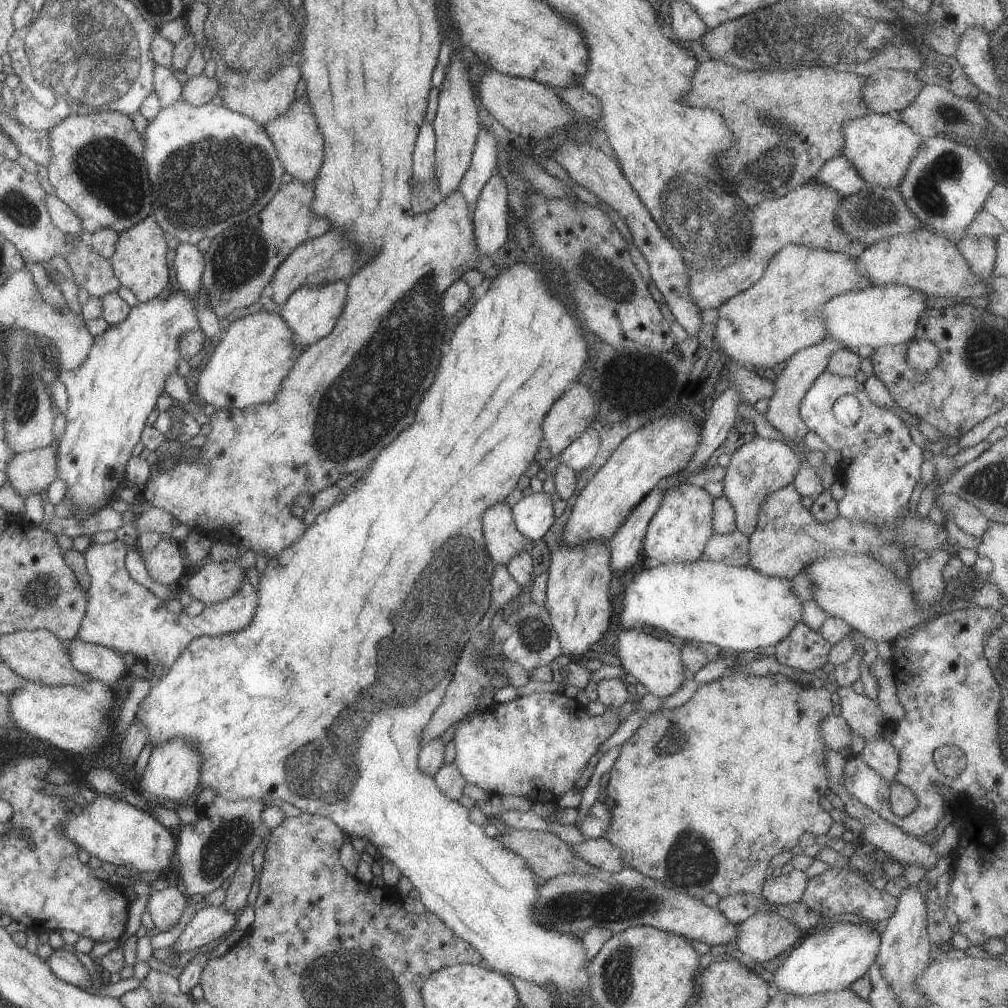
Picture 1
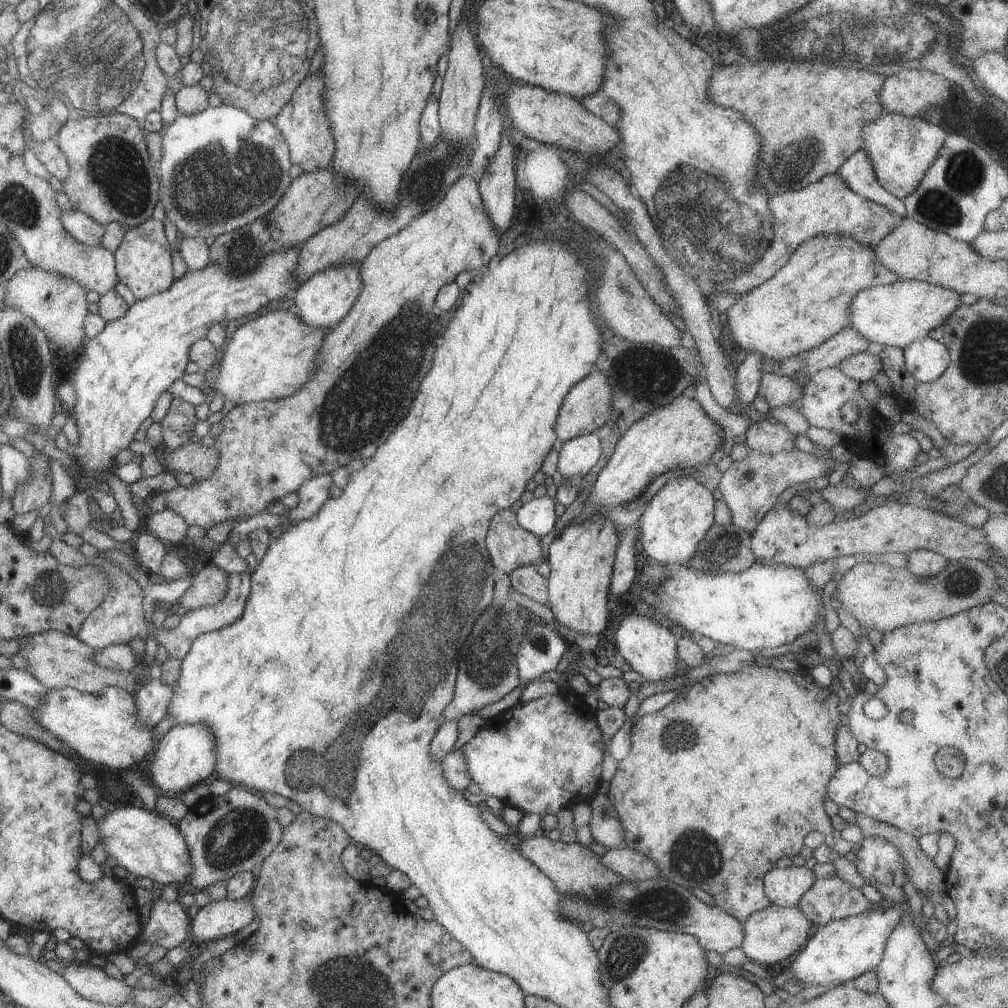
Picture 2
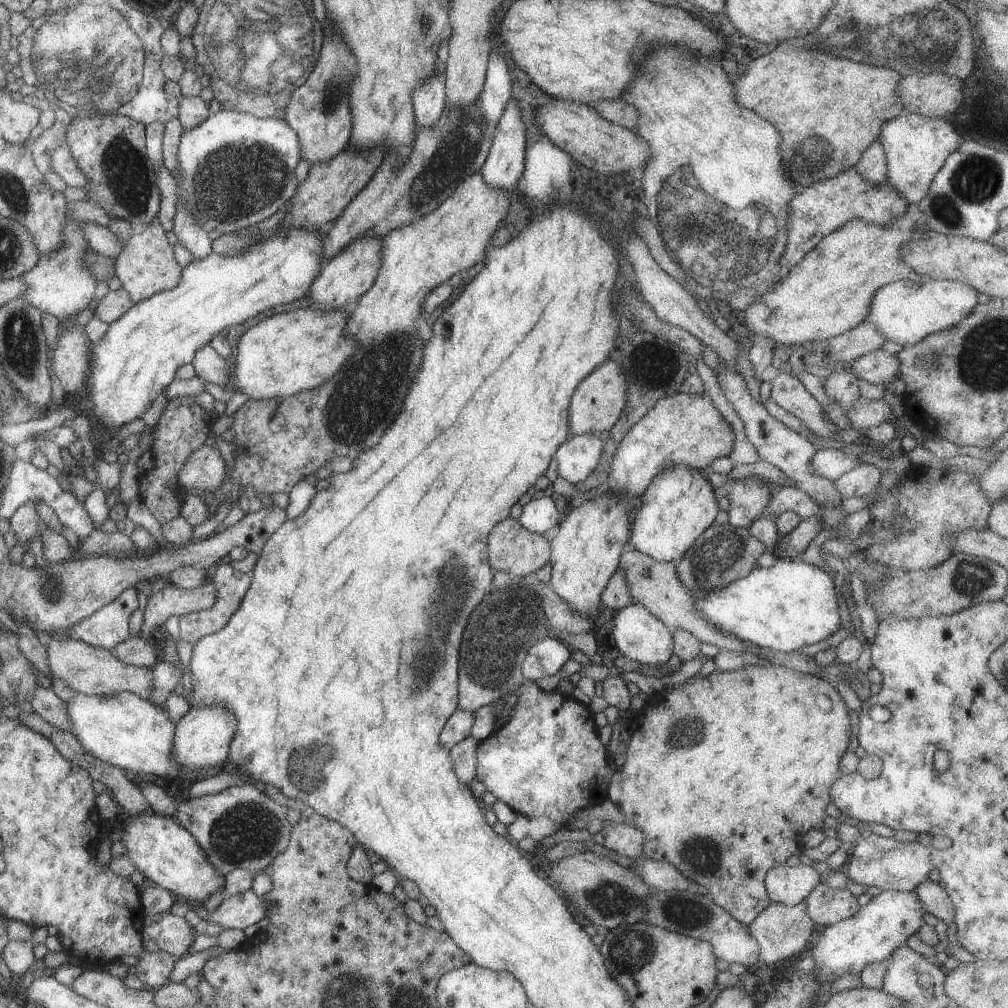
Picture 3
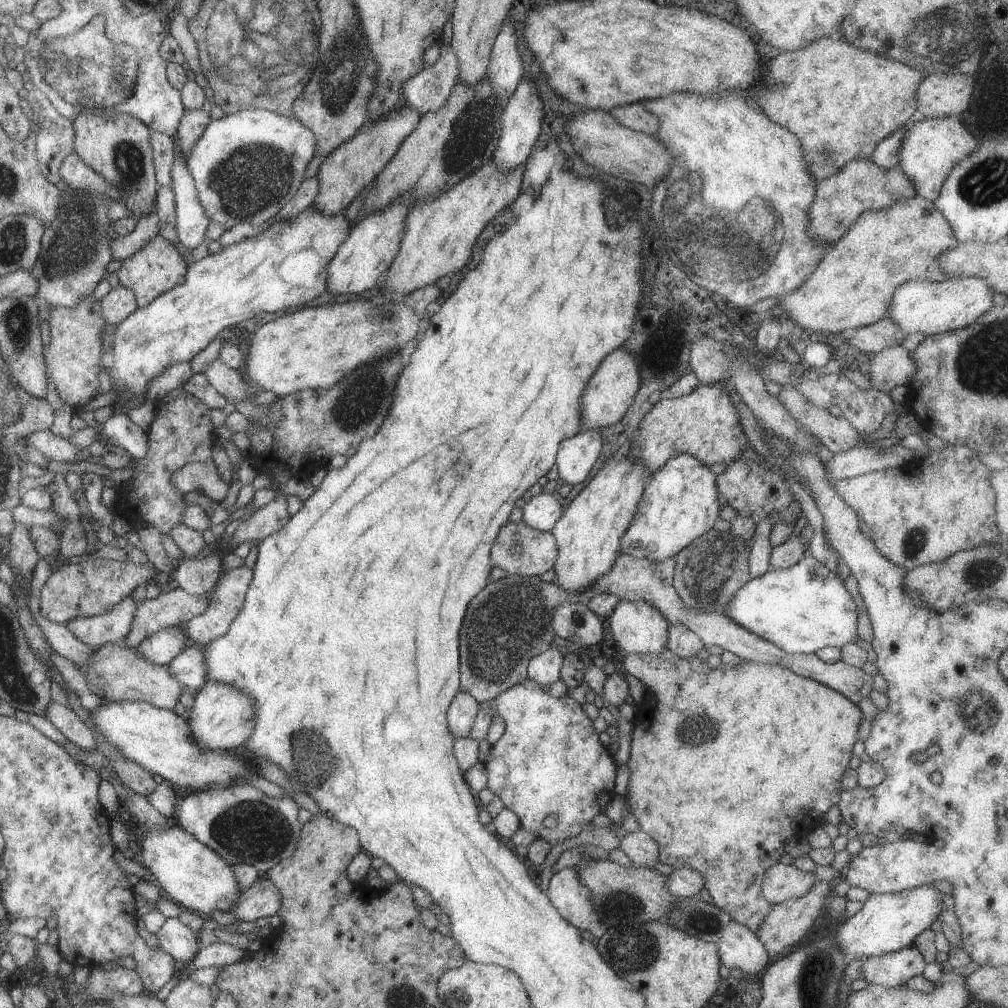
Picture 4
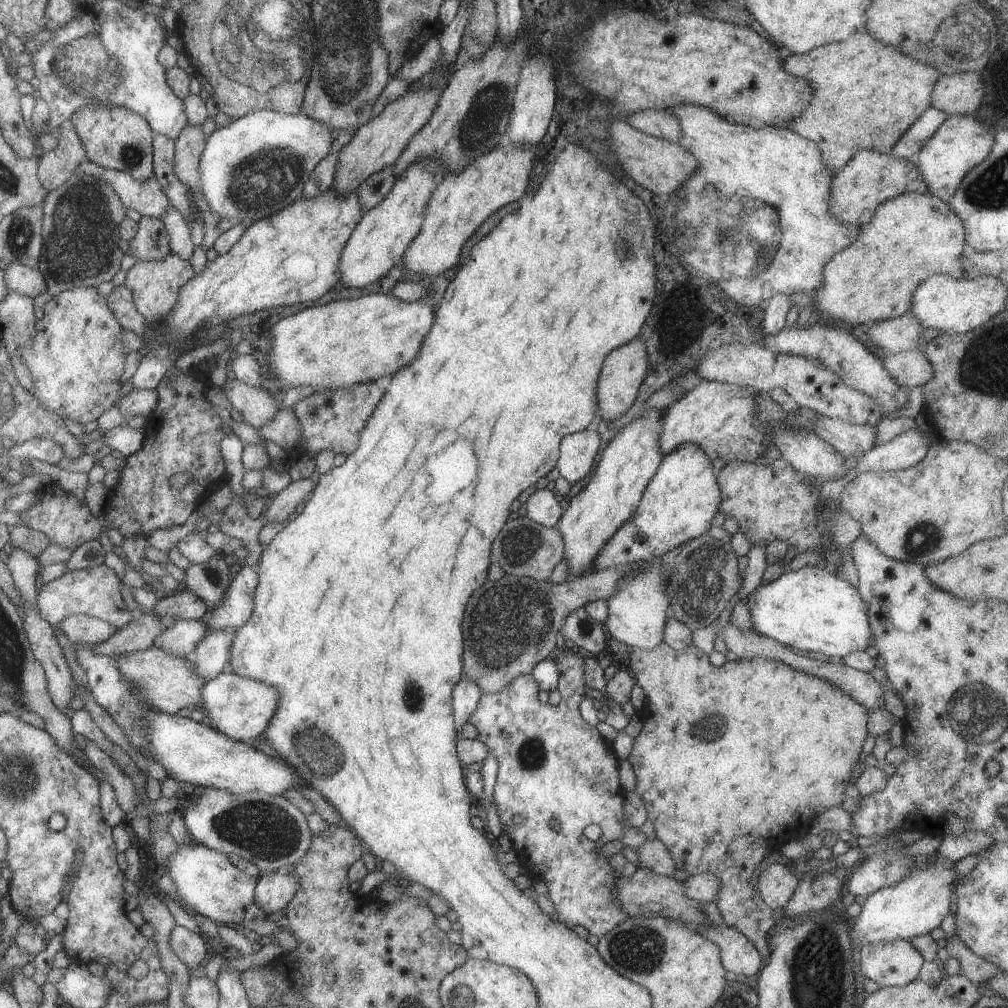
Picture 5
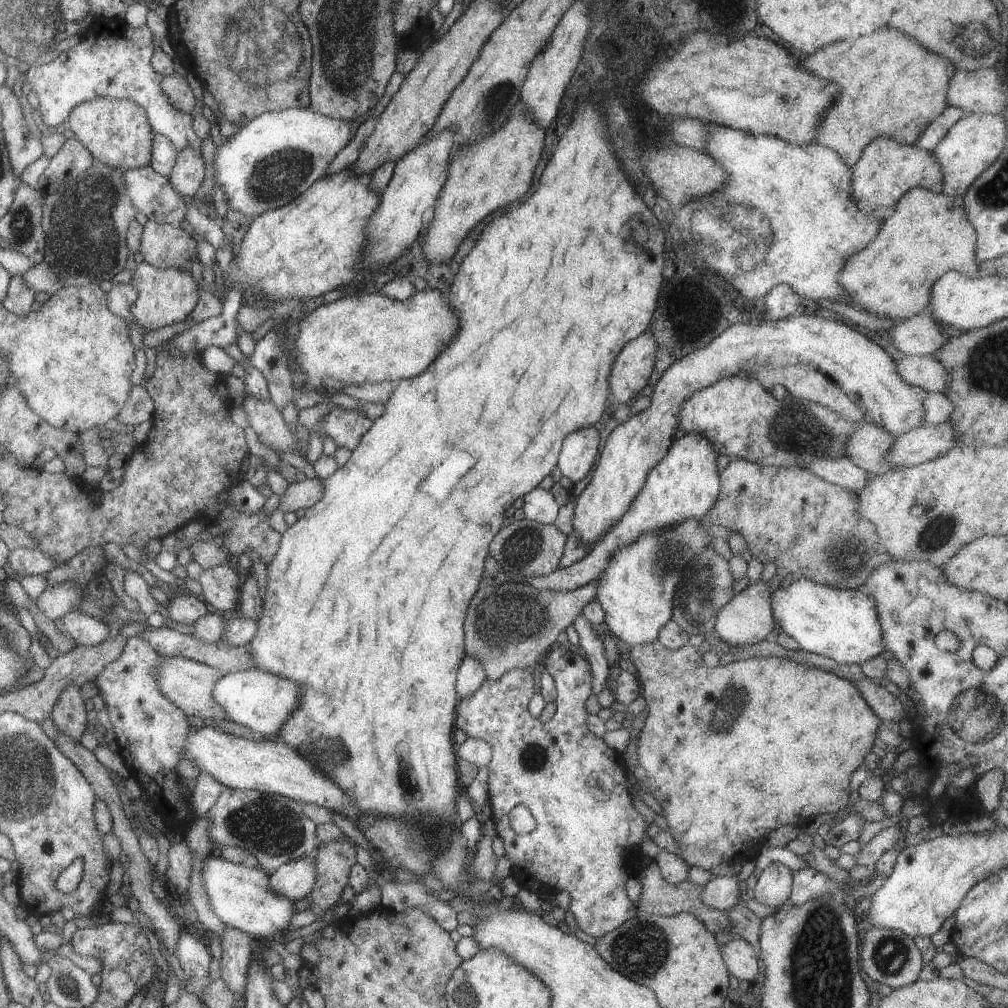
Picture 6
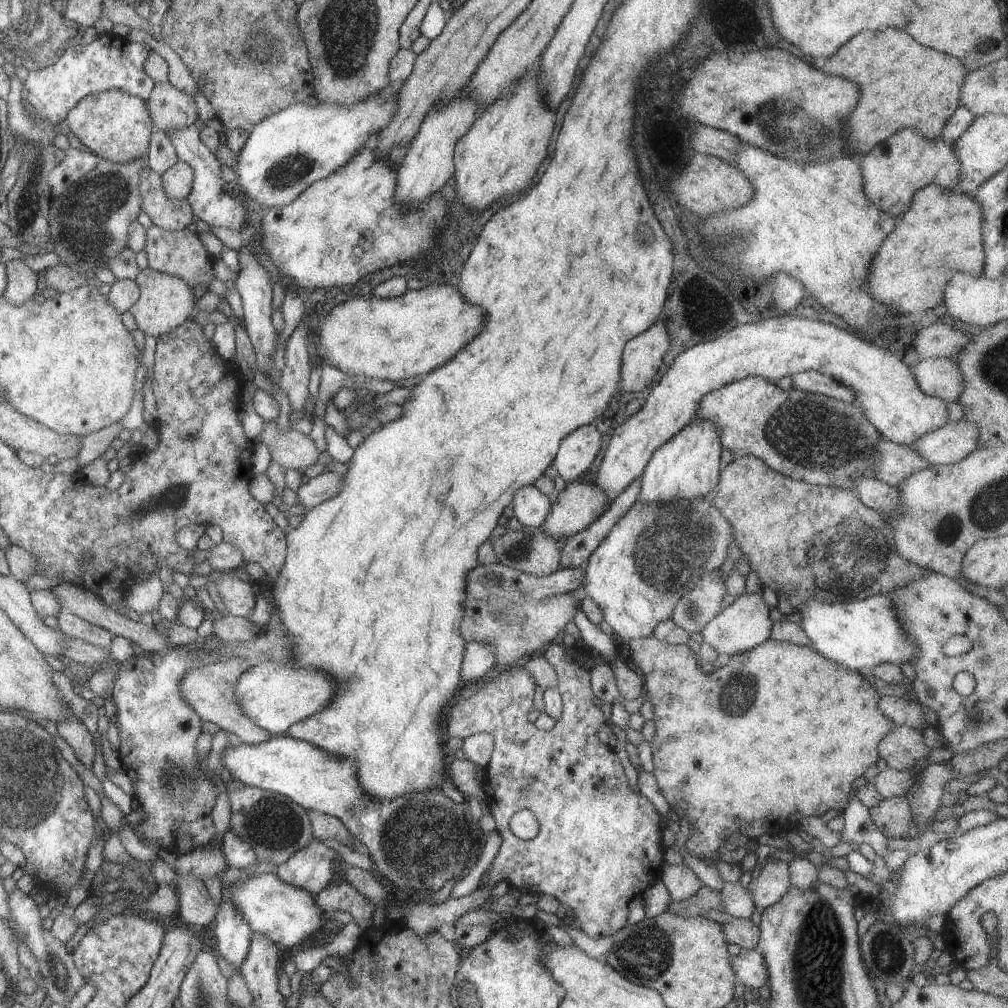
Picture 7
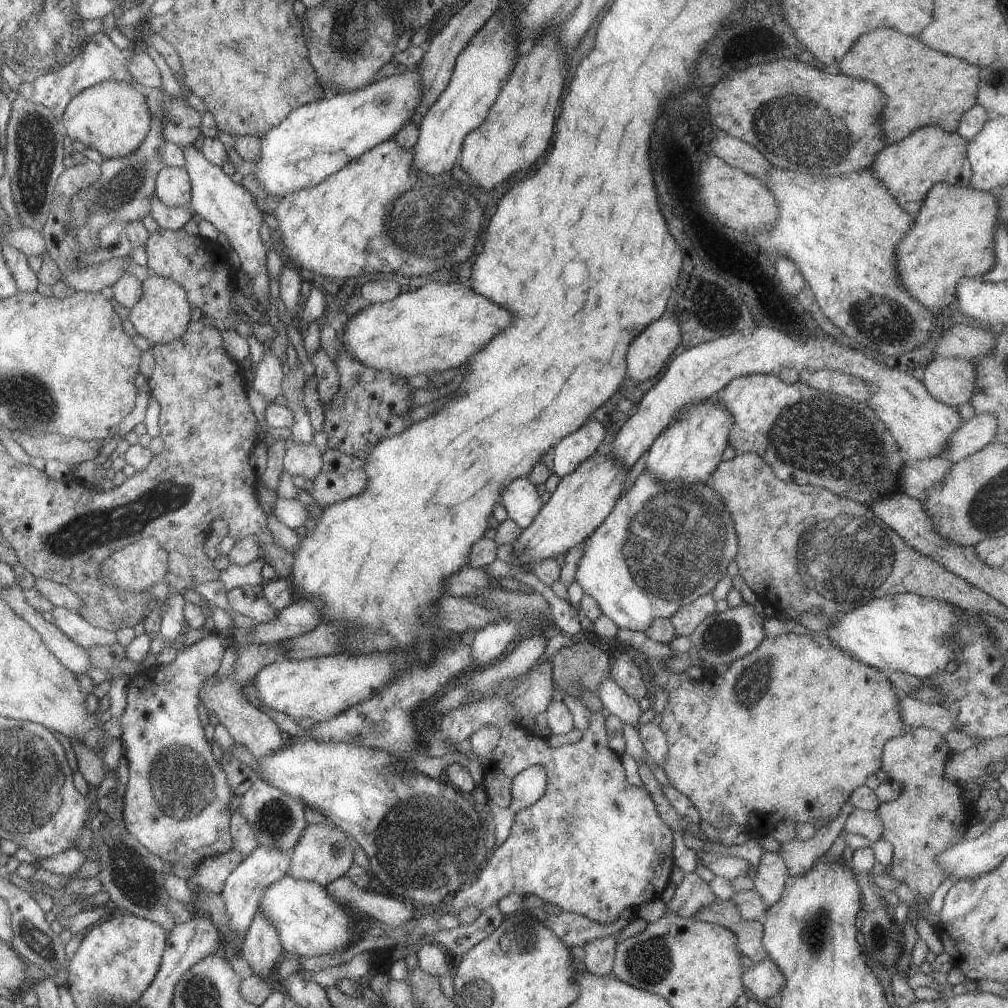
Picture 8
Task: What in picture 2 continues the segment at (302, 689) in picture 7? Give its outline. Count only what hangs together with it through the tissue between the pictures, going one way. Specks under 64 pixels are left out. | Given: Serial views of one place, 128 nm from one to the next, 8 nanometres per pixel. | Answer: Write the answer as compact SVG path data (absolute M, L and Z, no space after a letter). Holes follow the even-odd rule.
M176 724L158 741L148 764L147 775L157 792L166 795L184 793L197 782L216 772L216 738L206 724Z

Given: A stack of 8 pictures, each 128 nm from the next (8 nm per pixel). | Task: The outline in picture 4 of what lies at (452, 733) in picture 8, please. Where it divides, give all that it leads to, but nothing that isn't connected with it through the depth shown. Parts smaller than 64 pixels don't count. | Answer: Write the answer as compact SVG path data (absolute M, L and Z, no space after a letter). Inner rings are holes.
M567 649L564 653L564 662L561 668L561 679L567 686L567 694L555 698L552 694L544 692L542 685L530 678L523 679L512 688L505 690L490 702L480 706L492 714L492 720L503 719L505 730L494 746L485 762L488 772L487 787L501 798L504 806L514 812L519 818L522 828L528 832L537 832L536 840L544 840L552 848L565 840L582 832L589 832L594 828L593 819L598 814L604 814L606 807L614 800L614 782L616 780L617 762L607 747L602 745L599 732L594 721L582 711L581 705L569 696L569 691L582 683L584 678L584 662L582 654L576 649ZM549 814L558 816L558 826L545 827L544 818ZM578 865L562 868L555 873L550 879L547 893L552 906L568 924L601 937L607 927L592 906L592 892L580 882Z

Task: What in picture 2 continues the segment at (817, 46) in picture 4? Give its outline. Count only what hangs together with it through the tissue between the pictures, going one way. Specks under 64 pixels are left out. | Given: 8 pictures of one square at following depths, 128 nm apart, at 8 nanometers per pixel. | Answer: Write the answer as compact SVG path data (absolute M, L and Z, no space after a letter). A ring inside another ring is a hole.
M742 60L742 62L733 63L730 66L718 67L716 72L712 74L712 80L710 80L708 98L714 104L718 104L718 106L734 108L734 110L742 113L742 116L748 120L748 124L752 124L760 132L762 148L760 148L760 164L758 164L758 170L756 170L756 184L762 184L762 188L770 194L770 197L780 193L799 191L801 188L806 188L808 184L824 178L826 175L838 173L838 170L844 166L844 162L852 154L864 148L864 142L862 142L862 130L864 130L864 126L868 122L872 122L872 120L878 120L880 116L884 116L887 112L885 108L882 108L880 96L878 96L880 89L884 86L884 82L886 82L886 76L882 74L860 69L846 70L846 68L832 68L832 66L826 66L826 64L816 64L816 62L806 62L806 60L774 60L774 62L770 62L770 60L766 60L766 62L758 60L758 62L752 64L748 64L748 62Z

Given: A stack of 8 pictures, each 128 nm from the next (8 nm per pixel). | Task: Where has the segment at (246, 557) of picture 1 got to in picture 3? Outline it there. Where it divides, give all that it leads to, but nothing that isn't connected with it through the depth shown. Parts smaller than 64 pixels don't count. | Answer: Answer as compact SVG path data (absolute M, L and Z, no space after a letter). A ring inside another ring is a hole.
M211 579L202 586L193 589L183 589L174 584L168 583L165 588L147 596L147 605L144 611L144 620L140 629L140 637L150 638L152 632L162 626L170 616L179 616L212 608L216 602L216 586Z

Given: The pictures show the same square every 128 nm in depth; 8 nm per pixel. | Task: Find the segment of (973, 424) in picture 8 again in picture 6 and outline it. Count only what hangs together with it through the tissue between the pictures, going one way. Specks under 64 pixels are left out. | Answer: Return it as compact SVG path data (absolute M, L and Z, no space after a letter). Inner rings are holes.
M950 421L938 426L913 428L894 440L884 458L895 468L916 466L950 452L959 445L956 436L956 428Z

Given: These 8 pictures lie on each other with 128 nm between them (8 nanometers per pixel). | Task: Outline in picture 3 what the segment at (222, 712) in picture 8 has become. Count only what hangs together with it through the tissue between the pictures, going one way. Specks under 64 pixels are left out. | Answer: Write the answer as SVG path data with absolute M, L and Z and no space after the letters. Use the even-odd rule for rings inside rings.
M53 636L47 648L48 664L53 676L64 680L72 690L88 696L114 696L119 692L131 692L140 698L152 700L152 674L154 668L124 664L113 651L90 646L78 638L56 638Z

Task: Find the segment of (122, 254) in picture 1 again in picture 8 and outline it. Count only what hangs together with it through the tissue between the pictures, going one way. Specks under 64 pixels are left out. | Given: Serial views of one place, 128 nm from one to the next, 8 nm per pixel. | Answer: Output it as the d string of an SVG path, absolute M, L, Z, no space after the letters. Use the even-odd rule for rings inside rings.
M154 274L142 282L143 294L135 306L129 310L128 319L134 325L136 333L155 346L180 339L191 322L192 306L187 300L184 288L174 280Z

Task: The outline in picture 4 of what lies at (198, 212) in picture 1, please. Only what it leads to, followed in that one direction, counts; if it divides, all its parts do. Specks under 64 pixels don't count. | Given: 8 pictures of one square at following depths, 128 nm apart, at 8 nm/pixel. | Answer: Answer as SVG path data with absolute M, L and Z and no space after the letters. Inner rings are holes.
M242 109L241 111L236 112L236 114L226 115L221 119L212 119L212 122L206 127L204 134L200 136L200 140L196 142L196 146L192 148L190 156L188 157L188 172L194 178L196 192L198 192L198 198L204 210L206 216L212 221L222 224L225 229L230 230L234 226L242 223L250 223L256 226L260 226L262 223L265 223L267 220L272 220L298 192L298 188L302 184L302 181L305 179L305 172L308 164L311 162L312 158L316 155L316 136L312 130L308 130L304 124L300 122L297 118L291 116L284 116L281 114L276 114L275 112L266 110L266 109Z

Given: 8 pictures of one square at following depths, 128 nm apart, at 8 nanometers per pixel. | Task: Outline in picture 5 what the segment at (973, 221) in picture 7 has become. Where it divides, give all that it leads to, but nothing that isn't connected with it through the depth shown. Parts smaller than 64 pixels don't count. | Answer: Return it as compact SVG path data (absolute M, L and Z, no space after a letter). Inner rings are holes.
M904 192L900 196L890 198L876 208L872 222L861 226L858 240L835 254L824 267L822 286L815 292L814 308L818 310L816 319L856 326L871 325L877 320L885 321L906 314L912 308L912 294L930 276L948 274L956 280L966 276L960 260L968 250L964 238L966 228L956 216L956 212L952 212L948 202L930 193Z

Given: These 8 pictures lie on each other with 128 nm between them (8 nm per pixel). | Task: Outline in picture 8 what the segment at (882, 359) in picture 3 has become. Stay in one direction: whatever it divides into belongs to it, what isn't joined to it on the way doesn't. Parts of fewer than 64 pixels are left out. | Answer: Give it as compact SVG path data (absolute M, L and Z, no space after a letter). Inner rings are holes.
M936 357L924 370L924 386L940 402L957 407L968 402L976 388L976 361Z

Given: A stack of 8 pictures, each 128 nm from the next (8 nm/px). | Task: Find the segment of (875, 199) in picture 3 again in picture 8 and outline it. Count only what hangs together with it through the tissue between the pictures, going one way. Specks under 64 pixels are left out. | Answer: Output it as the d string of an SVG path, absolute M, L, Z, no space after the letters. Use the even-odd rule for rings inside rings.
M939 126L922 127L910 136L886 145L876 156L870 170L888 188L888 192L894 196L900 208L915 216L936 184L948 183L970 187L972 168L968 160L968 143L969 141L957 132L950 133Z

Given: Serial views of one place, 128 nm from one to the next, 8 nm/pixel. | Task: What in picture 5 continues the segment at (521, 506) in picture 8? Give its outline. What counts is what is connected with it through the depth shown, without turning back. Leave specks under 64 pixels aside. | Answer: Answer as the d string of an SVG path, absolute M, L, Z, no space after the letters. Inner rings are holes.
M538 490L530 496L528 510L524 515L546 528L552 528L559 522L563 510L560 502L556 500L556 494L552 494L550 490Z

